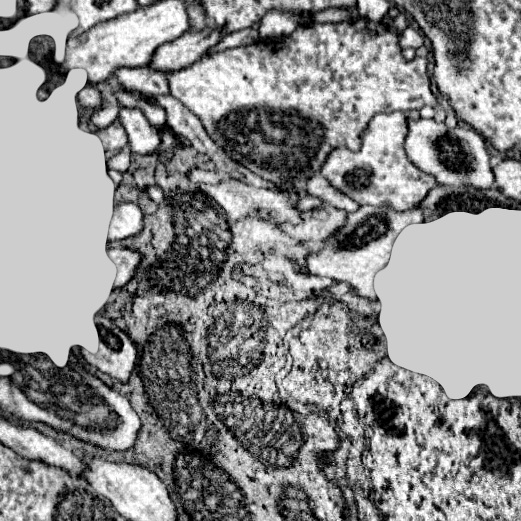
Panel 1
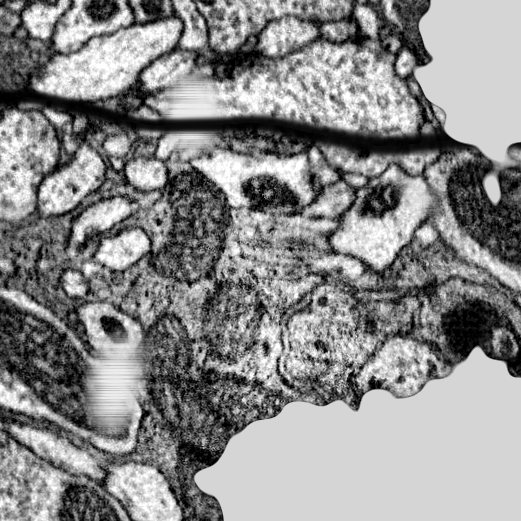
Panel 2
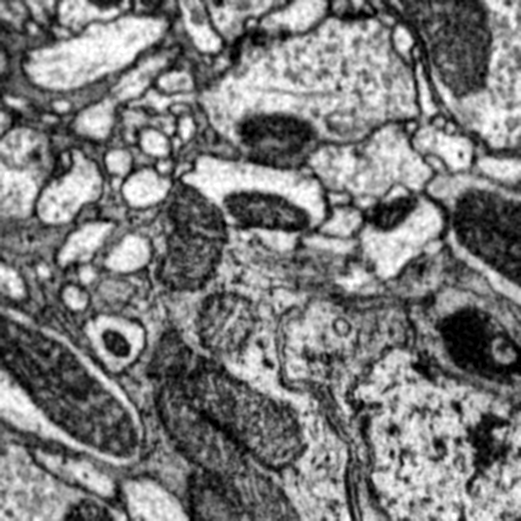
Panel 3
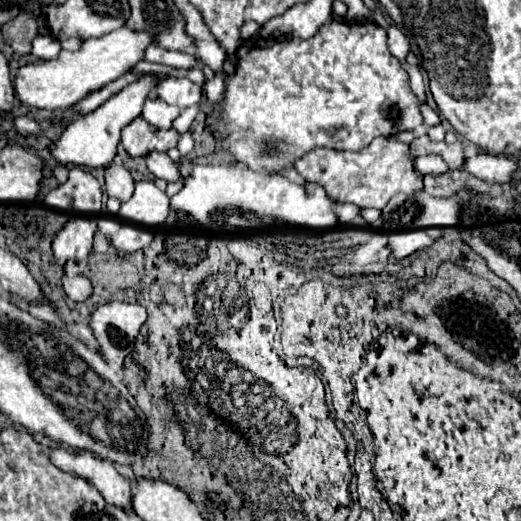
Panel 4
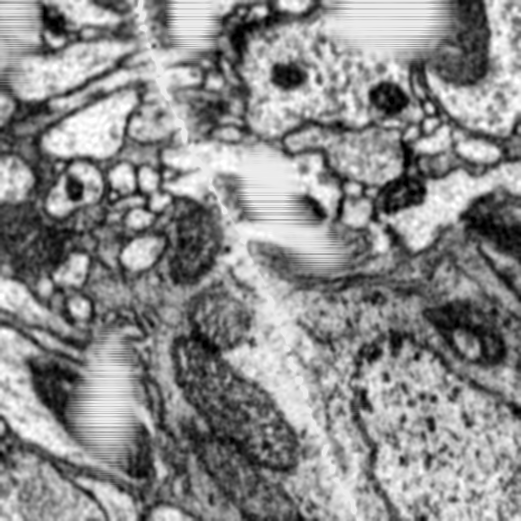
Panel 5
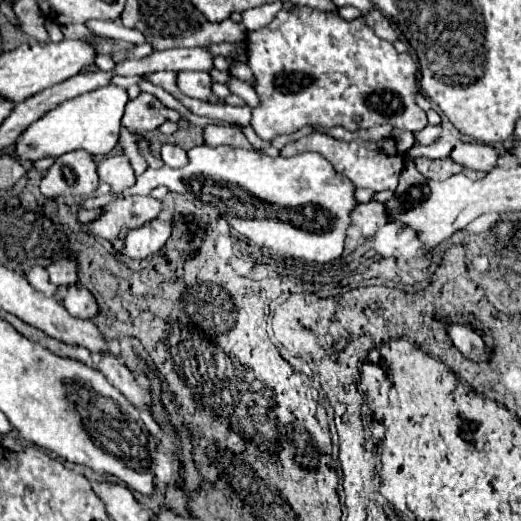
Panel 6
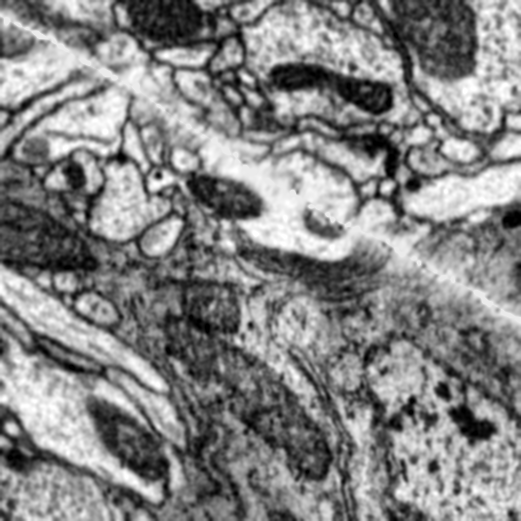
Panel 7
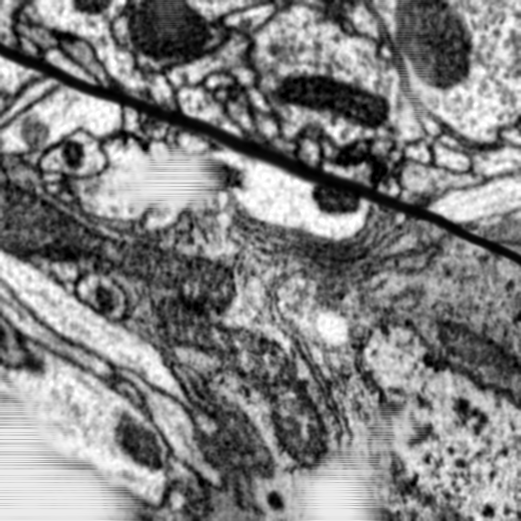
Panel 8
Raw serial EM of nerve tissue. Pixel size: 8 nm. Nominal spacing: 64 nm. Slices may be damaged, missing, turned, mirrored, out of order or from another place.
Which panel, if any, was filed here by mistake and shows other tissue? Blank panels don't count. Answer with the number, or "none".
none

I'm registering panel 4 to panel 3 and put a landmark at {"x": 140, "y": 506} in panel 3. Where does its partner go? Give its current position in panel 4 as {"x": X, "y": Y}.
{"x": 141, "y": 498}

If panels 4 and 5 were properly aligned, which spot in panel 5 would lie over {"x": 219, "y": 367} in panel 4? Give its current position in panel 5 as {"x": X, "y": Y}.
{"x": 221, "y": 385}

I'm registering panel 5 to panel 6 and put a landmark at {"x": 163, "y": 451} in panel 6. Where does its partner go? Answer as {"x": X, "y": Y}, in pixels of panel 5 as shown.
{"x": 166, "y": 458}

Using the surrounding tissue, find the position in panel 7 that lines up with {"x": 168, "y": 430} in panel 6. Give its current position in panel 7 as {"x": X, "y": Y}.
{"x": 174, "y": 434}

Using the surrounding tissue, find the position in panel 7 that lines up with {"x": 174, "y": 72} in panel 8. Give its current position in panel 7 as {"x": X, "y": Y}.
{"x": 173, "y": 56}

